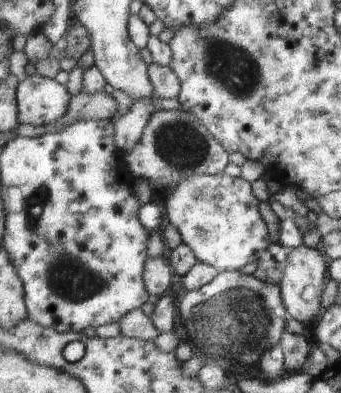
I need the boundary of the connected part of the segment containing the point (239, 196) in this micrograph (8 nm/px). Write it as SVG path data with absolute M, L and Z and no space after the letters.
M196 174L182 180L178 186L170 188L166 198L167 215L179 230L183 242L188 244L198 256L198 260L219 268L221 272L239 271L248 264L259 263L273 243L268 224L260 212L261 201L252 191L252 183L242 177L222 174Z

